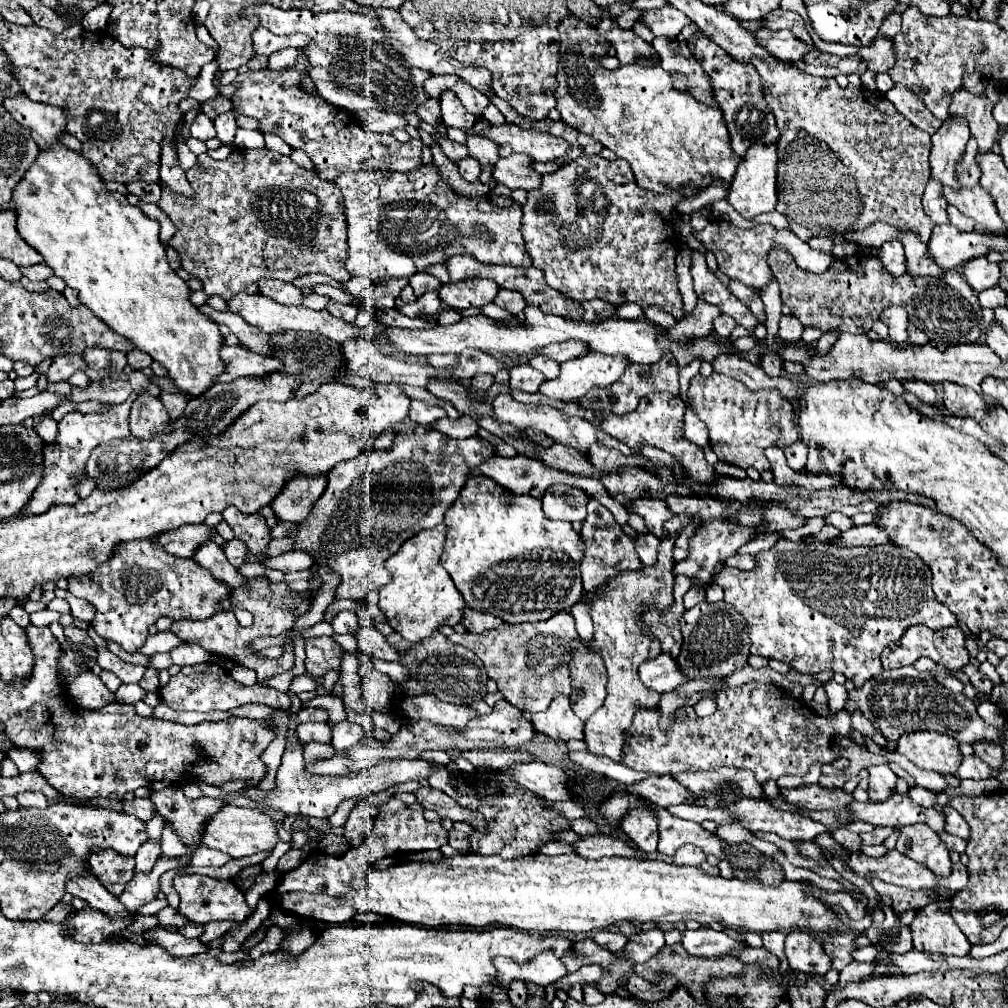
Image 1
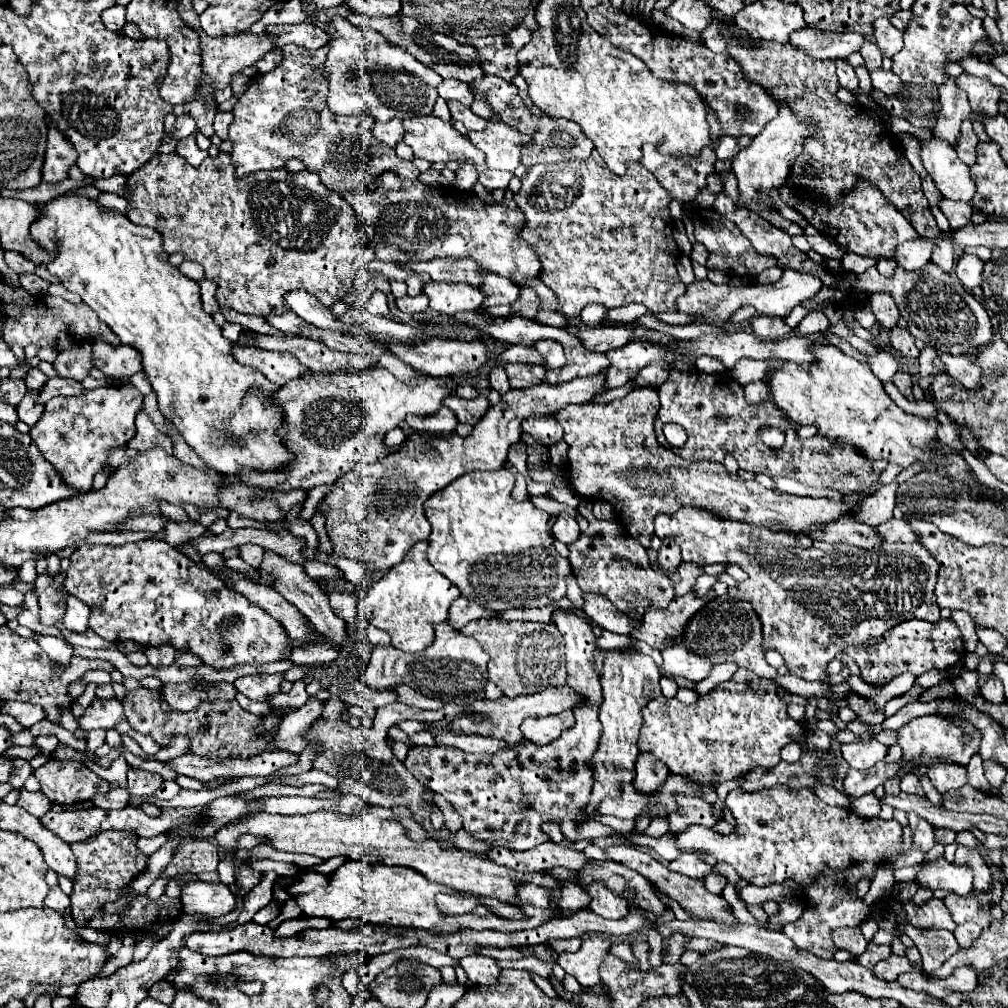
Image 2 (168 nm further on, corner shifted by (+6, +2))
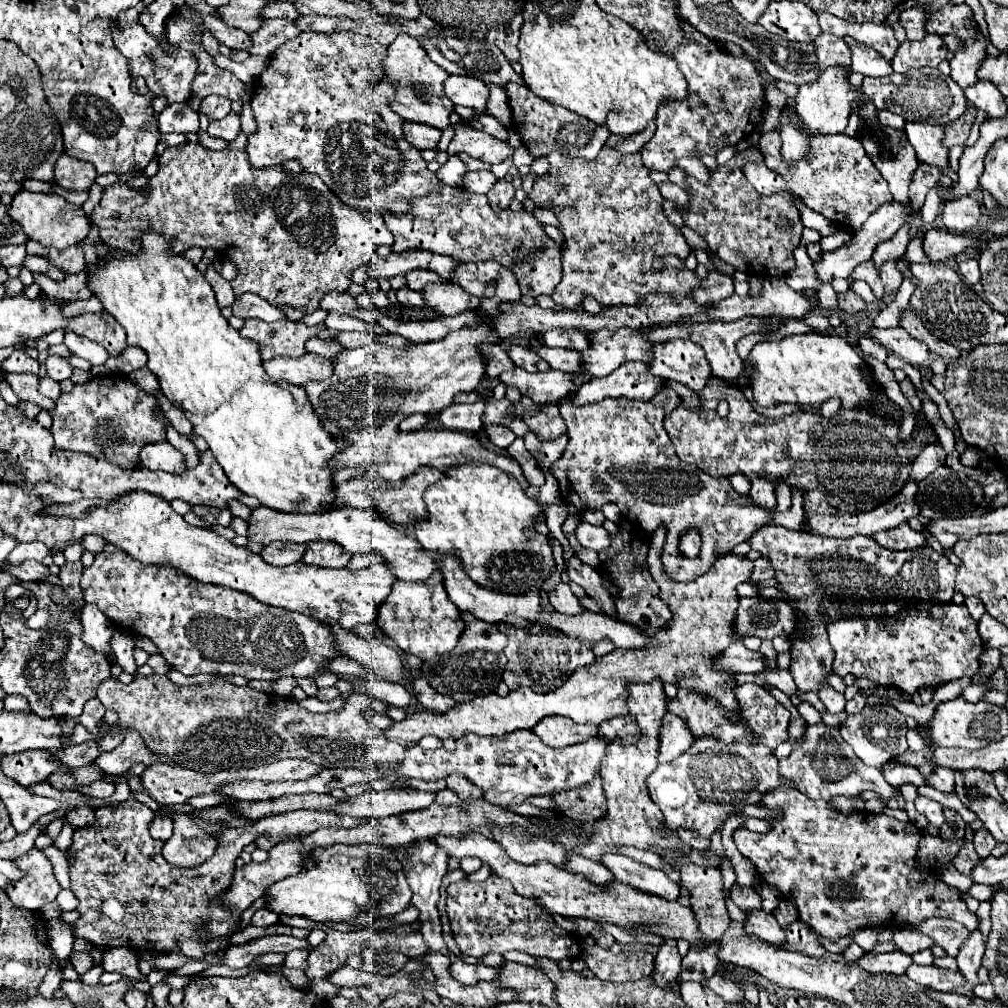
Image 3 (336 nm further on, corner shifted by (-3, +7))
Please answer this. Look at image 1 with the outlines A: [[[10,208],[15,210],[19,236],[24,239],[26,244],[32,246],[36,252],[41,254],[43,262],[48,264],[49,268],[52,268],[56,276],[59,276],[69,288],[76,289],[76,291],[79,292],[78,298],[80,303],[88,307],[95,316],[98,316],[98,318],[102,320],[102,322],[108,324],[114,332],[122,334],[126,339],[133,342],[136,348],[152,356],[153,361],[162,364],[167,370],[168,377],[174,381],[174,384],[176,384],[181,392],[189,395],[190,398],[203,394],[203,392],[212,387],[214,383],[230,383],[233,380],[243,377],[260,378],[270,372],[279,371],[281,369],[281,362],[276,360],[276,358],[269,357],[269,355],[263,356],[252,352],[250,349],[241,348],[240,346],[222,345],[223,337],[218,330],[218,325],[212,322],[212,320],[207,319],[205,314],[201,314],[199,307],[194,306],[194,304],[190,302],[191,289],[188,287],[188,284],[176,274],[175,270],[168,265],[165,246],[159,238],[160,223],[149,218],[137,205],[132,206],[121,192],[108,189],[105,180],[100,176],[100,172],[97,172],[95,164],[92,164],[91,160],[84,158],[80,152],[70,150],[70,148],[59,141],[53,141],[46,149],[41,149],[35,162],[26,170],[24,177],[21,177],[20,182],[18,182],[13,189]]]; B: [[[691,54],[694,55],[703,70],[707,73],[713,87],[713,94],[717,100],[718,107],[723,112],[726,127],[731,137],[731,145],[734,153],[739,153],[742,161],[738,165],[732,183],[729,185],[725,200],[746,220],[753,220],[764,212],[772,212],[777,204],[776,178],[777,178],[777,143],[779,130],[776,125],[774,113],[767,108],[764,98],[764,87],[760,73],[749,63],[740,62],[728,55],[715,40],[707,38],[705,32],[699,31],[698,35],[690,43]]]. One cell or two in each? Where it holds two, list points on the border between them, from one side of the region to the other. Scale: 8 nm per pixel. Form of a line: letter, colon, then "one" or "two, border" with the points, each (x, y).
A: two, border (222, 345), (218, 353), (223, 367), (221, 372), (213, 379), (215, 382)
B: two, border (776, 144), (754, 143), (745, 152), (743, 157)

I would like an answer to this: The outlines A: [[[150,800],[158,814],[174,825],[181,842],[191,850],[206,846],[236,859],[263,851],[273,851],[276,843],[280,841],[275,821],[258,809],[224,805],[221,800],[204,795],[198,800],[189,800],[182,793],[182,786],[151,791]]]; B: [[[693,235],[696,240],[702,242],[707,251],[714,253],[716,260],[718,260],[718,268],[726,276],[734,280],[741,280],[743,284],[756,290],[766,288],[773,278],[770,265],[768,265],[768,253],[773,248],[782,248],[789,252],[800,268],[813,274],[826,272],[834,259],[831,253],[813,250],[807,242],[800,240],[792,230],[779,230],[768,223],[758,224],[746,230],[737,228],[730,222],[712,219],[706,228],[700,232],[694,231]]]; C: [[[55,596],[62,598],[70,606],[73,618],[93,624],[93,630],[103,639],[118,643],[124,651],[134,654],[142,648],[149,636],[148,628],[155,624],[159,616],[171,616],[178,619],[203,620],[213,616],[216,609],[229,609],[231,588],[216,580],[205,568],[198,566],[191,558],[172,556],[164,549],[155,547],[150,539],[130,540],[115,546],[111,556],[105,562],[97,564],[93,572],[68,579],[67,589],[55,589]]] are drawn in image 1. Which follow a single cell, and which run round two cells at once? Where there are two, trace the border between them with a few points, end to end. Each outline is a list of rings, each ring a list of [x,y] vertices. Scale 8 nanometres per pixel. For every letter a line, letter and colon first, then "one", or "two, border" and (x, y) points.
A: two, border (223, 805), (203, 823), (199, 833), (199, 845)
B: one
C: two, border (68, 589), (73, 595), (86, 599), (95, 609), (91, 622)

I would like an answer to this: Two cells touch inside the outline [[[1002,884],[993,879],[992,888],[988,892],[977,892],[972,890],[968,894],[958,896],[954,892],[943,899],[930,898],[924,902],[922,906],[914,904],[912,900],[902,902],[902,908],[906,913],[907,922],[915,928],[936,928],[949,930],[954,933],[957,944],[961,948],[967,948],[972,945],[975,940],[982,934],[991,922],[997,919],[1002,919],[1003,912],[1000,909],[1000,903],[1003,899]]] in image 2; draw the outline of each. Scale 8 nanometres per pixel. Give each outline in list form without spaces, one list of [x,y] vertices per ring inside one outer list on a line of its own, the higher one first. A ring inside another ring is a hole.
[[[993,879],[992,888],[988,892],[973,889],[963,896],[949,892],[943,898],[955,923],[953,933],[959,947],[971,946],[992,921],[1002,919],[1002,894],[1002,884]]]
[[[930,898],[922,906],[914,904],[912,900],[902,902],[907,922],[915,928],[936,928],[954,932],[955,923],[943,899]]]

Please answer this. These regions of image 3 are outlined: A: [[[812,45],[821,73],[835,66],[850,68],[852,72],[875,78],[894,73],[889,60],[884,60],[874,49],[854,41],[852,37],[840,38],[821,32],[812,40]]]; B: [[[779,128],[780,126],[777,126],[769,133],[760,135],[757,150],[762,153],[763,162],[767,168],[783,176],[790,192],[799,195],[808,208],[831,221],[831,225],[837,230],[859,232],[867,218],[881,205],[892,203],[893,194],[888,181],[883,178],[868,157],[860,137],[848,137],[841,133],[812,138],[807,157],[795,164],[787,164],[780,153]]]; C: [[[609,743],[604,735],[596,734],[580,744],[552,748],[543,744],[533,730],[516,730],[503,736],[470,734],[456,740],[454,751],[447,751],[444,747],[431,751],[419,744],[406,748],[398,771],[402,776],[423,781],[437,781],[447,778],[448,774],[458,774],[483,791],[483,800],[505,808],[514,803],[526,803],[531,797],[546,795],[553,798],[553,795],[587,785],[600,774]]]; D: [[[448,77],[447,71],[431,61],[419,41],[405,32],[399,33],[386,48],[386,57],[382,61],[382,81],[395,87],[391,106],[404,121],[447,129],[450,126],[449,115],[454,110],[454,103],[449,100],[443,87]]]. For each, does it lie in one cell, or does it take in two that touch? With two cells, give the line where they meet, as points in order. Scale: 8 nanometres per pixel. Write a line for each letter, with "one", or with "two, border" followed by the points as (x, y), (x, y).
A: two, border (844, 38), (843, 41), (851, 53), (850, 68)
B: one
C: one
D: one

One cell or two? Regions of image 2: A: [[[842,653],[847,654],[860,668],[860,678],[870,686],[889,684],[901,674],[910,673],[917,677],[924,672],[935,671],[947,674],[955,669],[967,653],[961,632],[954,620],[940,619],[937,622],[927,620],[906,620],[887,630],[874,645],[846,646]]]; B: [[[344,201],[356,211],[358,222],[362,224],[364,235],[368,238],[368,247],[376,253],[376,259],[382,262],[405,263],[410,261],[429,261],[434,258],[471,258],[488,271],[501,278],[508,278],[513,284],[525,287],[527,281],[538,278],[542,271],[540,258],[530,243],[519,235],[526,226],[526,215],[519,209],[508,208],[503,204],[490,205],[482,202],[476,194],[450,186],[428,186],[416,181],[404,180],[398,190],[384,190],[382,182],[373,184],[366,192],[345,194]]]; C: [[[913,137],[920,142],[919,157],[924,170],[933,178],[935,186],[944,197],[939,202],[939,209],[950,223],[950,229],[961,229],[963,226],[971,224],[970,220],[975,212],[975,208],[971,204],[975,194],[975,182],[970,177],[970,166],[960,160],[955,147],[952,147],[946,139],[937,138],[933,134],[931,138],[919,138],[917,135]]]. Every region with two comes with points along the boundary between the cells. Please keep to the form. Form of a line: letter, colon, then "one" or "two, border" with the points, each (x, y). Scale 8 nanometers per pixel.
A: one
B: one
C: two, border (943, 199), (954, 199), (970, 203)

